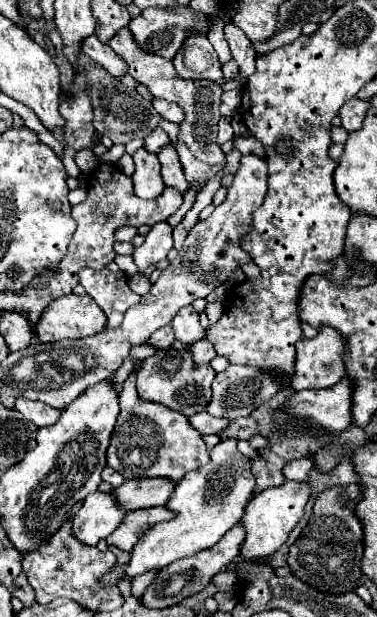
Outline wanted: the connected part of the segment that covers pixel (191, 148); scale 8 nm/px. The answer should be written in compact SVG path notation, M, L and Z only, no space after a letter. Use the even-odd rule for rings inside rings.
M122 27L108 43L114 53L126 61L128 65L128 73L144 83L150 93L158 99L166 99L166 101L174 101L174 103L180 103L180 107L184 107L188 119L184 119L184 123L180 125L180 135L178 135L178 145L176 145L176 151L178 151L178 157L180 157L180 163L184 167L184 175L188 179L190 185L198 185L204 187L204 183L214 177L222 167L224 167L224 151L216 145L216 135L218 135L218 121L220 121L220 95L222 95L222 89L220 85L214 85L214 83L208 83L208 81L192 81L192 79L182 79L176 69L174 69L174 63L160 57L160 55L154 55L154 53L148 53L144 51L132 37L130 29L128 27Z

